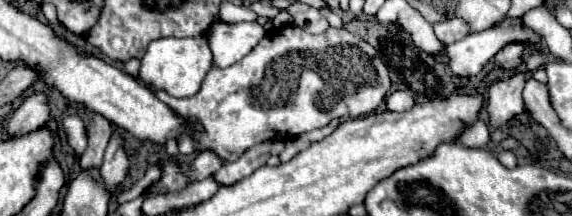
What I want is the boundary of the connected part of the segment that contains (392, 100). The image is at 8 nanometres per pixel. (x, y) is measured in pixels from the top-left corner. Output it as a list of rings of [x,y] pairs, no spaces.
[[[397,90],[393,94],[387,96],[387,108],[393,110],[393,112],[403,112],[403,110],[409,110],[415,102],[413,102],[413,96],[409,92],[403,92],[403,90]]]

